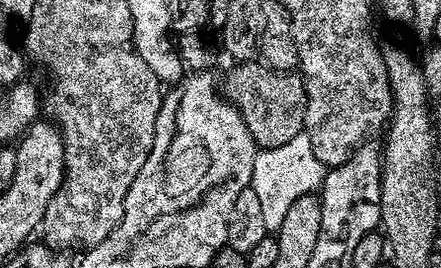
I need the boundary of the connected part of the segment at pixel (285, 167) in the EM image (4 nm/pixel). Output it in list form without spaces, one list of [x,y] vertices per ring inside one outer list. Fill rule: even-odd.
[[[302,132],[294,136],[294,140],[278,144],[278,148],[261,149],[257,153],[250,188],[254,196],[258,196],[258,204],[262,207],[262,221],[269,232],[279,231],[282,220],[286,220],[286,212],[290,212],[294,200],[307,194],[316,194],[323,186],[326,166],[320,163],[319,156],[321,157],[313,139]]]

